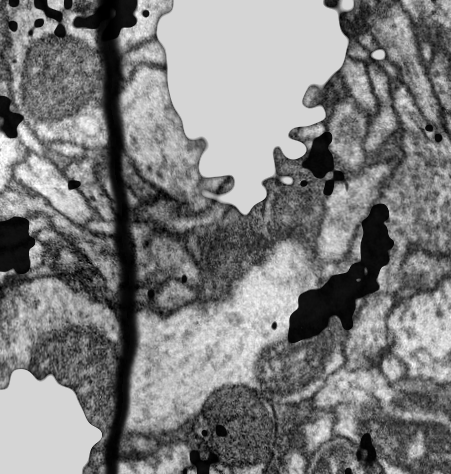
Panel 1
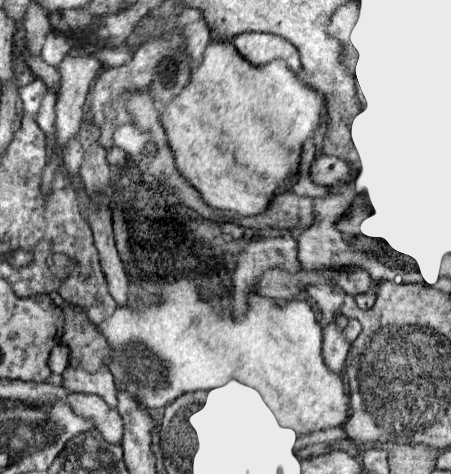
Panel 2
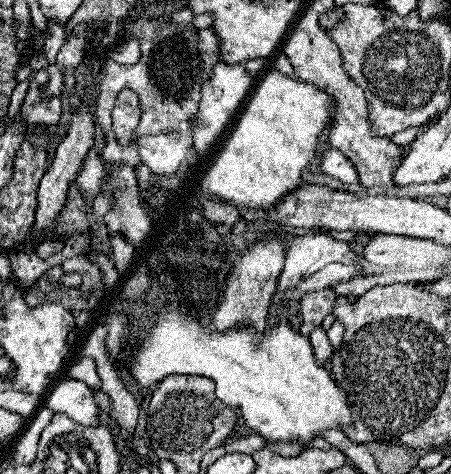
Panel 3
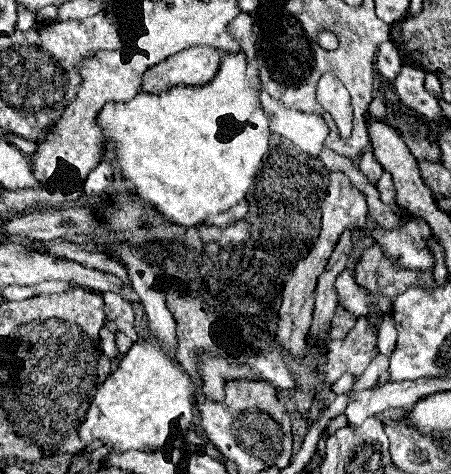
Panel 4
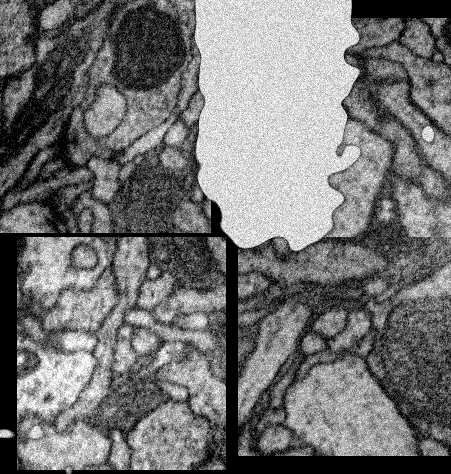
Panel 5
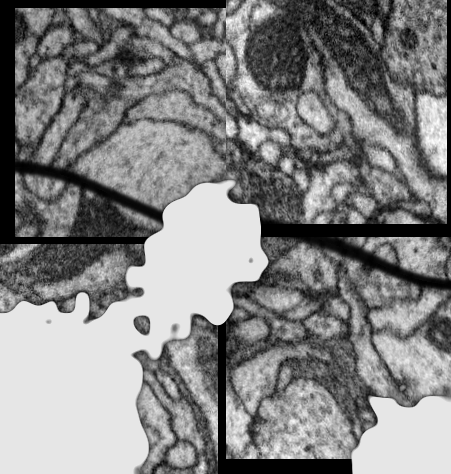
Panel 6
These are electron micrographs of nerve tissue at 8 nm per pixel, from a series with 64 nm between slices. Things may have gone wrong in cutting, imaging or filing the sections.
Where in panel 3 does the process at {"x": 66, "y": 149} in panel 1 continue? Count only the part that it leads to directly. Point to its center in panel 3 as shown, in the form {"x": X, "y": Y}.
{"x": 406, "y": 138}

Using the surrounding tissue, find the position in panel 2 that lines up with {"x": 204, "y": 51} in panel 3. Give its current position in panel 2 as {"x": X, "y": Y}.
{"x": 205, "y": 39}

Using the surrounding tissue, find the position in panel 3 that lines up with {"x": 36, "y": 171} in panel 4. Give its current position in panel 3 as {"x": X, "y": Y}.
{"x": 407, "y": 160}

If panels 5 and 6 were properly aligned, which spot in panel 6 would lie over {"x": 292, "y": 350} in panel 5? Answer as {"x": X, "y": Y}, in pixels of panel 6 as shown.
{"x": 167, "y": 364}

